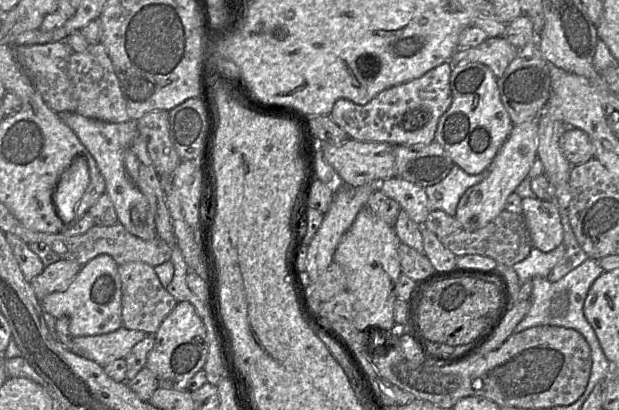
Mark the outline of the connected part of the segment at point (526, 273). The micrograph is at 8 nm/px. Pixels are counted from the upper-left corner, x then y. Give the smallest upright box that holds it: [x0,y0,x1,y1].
[512,244,565,283]

